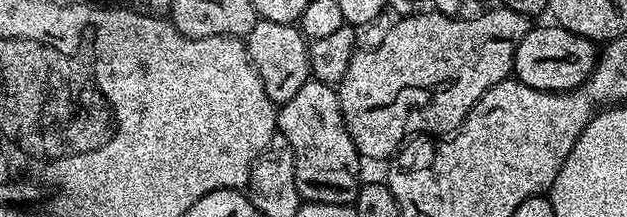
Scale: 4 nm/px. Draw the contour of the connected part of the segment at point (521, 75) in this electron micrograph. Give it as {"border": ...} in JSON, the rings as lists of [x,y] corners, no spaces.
{"border":[[[556,25],[530,26],[527,37],[519,41],[513,58],[513,75],[523,85],[540,91],[573,91],[595,69],[599,47],[594,40],[579,37]]]}

